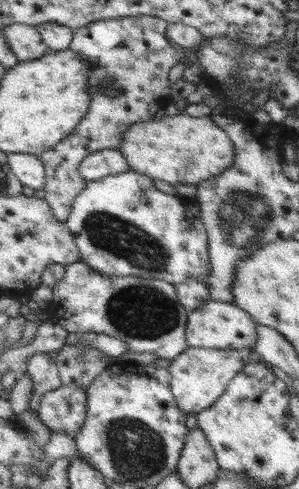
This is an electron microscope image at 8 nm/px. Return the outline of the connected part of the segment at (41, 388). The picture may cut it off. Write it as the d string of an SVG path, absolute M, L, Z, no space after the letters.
M35 354L29 358L25 374L32 377L34 394L30 399L29 412L35 413L40 418L39 406L43 401L43 395L59 389L64 383L61 379L56 362L51 361L49 355Z

